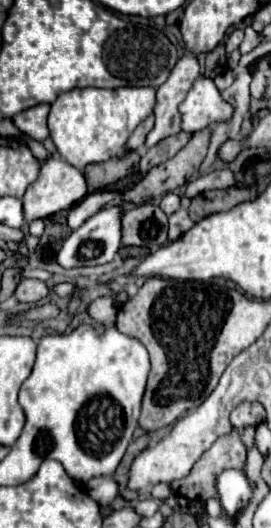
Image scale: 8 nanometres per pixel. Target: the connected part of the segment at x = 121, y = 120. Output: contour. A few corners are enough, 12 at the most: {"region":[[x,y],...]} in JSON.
{"region":[[74,88],[48,116],[74,168],[124,154],[156,88]]}

